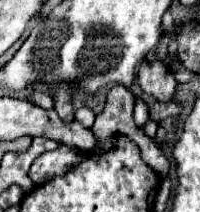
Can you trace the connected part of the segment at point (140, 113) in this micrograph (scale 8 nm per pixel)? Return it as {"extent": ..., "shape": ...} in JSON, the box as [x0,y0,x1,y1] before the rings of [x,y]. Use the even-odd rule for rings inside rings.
{"extent":[134,99,149,127],"shape":[[[137,99],[137,103],[135,103],[134,119],[139,127],[143,127],[149,121],[149,109],[147,109],[147,105],[141,99]]]}

